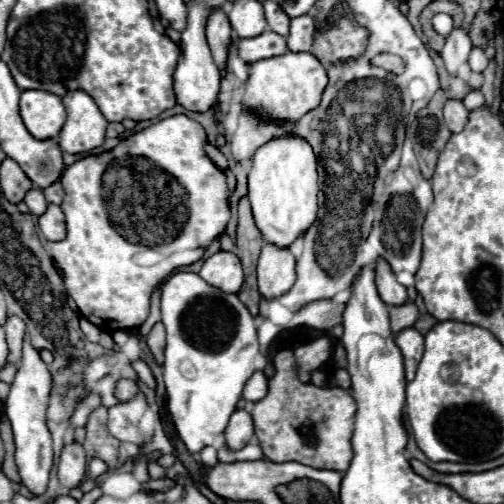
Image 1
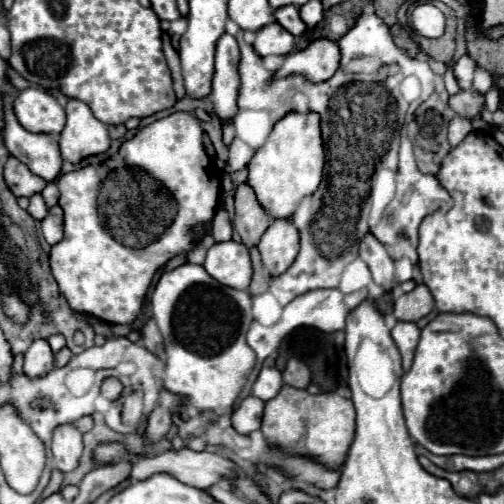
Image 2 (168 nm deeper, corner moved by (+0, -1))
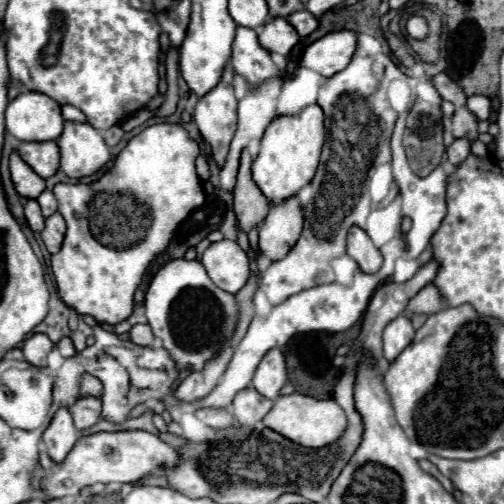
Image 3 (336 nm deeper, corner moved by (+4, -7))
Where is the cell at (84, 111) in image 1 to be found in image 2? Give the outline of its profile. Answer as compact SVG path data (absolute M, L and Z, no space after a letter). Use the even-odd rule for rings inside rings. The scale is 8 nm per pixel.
M70 99L66 105L66 127L60 133L62 157L78 163L88 155L108 151L110 137L102 121L94 117L90 107L80 99Z

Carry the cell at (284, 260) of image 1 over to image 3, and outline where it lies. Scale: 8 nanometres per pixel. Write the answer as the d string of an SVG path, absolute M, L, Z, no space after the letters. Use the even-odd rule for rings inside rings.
M298 195L284 199L284 203L274 203L260 227L258 249L270 261L286 257L294 247L304 227L304 211L300 207Z

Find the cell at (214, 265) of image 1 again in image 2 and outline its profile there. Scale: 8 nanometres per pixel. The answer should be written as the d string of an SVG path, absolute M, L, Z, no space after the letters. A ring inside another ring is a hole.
M234 241L212 245L208 249L204 269L218 283L232 289L248 289L252 279L250 253L242 243Z

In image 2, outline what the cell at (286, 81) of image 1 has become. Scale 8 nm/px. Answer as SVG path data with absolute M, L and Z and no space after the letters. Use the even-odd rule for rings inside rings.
M318 39L310 43L310 47L296 51L286 57L286 61L276 69L276 79L288 77L288 75L304 75L310 83L322 83L328 81L340 61L340 51L334 41Z

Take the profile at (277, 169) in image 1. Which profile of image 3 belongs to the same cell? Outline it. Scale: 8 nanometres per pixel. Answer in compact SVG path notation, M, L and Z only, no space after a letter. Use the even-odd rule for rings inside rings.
M308 105L298 115L280 115L270 121L264 131L258 159L252 165L252 175L262 193L280 203L308 185L318 167L320 151L324 145L324 113L320 105Z

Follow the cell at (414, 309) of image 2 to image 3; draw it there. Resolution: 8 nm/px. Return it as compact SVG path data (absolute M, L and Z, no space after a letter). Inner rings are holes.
M434 283L426 285L416 297L410 299L408 303L408 311L412 313L426 313L426 315L432 315L432 313L438 313L446 307L446 299L440 295L438 287Z

